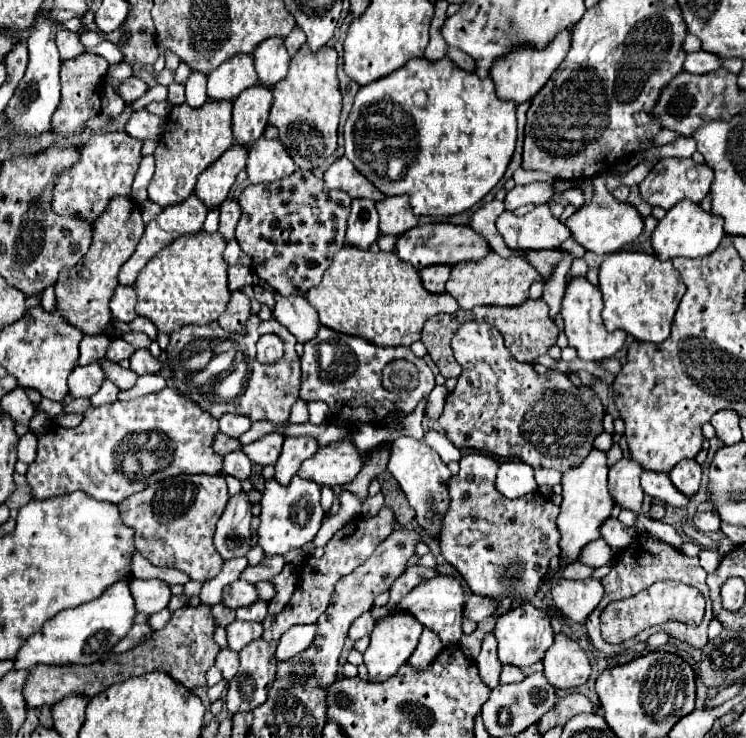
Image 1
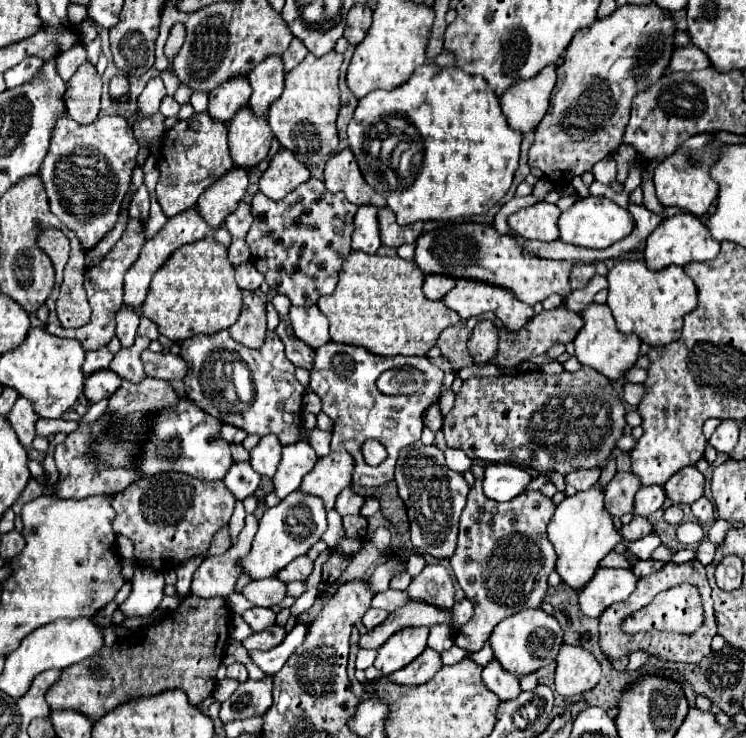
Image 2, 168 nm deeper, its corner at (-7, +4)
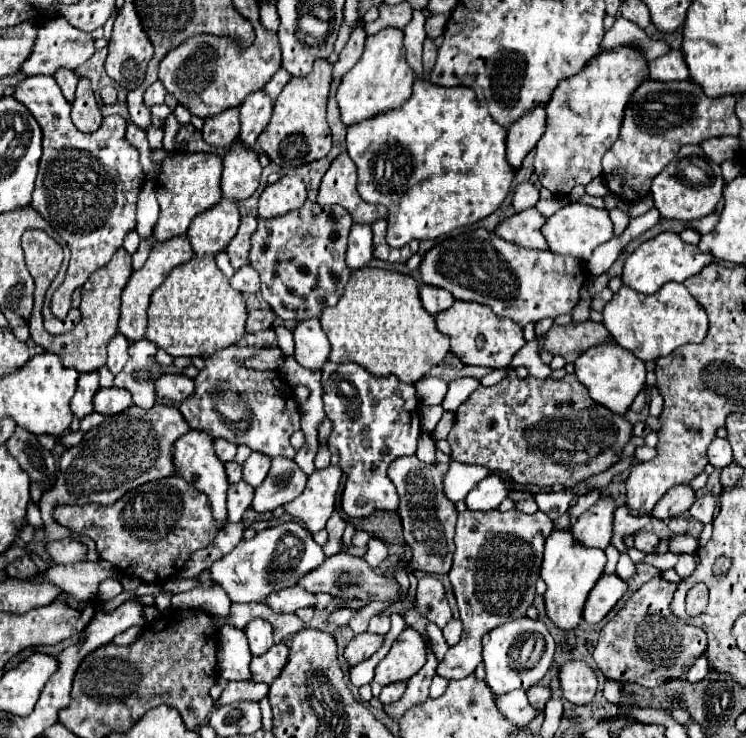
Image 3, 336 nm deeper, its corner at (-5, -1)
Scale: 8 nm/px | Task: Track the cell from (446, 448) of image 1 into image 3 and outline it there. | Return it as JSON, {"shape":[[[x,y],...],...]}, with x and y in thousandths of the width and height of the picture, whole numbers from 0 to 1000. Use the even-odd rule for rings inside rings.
{"shape":[[[603,625],[603,636],[595,646],[595,668],[603,679],[614,682],[635,663],[657,638],[643,630],[625,630],[617,625]]]}

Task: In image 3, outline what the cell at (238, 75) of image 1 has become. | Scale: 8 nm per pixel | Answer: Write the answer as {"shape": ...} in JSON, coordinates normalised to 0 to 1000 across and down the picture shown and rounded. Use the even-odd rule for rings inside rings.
{"shape":[[[303,148],[306,153],[292,153],[292,159],[279,159],[273,164],[271,186],[287,199],[306,202],[322,180],[322,148]]]}

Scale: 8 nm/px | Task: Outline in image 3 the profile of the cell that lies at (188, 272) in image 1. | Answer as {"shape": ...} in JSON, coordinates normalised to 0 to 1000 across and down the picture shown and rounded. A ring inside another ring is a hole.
{"shape":[[[257,348],[252,356],[244,356],[233,367],[228,367],[223,381],[204,397],[198,416],[196,459],[209,465],[231,484],[276,484],[295,470],[316,465],[327,454],[327,438],[327,402],[308,389],[303,373],[290,362],[287,348]]]}

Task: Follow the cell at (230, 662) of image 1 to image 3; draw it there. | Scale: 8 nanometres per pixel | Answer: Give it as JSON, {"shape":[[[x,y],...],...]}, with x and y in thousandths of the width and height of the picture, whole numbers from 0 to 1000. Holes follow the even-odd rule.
{"shape":[[[306,923],[303,934],[298,936],[290,955],[306,955],[316,950],[349,950],[359,939],[357,925],[343,923]]]}

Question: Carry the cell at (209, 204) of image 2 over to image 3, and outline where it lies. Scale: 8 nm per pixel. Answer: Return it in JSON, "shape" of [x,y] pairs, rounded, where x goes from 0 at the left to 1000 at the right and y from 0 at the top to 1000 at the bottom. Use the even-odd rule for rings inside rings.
{"shape":[[[295,270],[292,278],[271,286],[265,297],[255,302],[252,321],[260,343],[268,346],[290,346],[303,337],[314,316],[322,305],[322,289],[316,272]]]}

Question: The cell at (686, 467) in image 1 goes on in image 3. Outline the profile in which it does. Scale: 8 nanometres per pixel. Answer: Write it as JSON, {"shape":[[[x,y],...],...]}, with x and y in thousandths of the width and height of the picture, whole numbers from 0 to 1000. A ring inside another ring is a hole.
{"shape":[[[906,657],[882,679],[882,684],[874,690],[874,698],[879,703],[895,703],[903,698],[914,698],[925,690],[925,684],[933,679],[933,665],[925,657]]]}

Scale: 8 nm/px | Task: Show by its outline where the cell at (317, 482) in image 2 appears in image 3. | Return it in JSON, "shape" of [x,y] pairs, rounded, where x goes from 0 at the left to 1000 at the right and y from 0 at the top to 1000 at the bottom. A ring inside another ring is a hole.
{"shape":[[[442,630],[437,636],[424,636],[413,646],[413,657],[394,679],[381,690],[394,703],[402,703],[418,722],[437,714],[445,692],[450,690],[450,668],[456,660],[458,636]]]}

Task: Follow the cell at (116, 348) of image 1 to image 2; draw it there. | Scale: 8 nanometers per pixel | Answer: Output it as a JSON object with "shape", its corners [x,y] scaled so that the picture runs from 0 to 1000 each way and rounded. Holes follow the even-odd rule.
{"shape":[[[182,455],[177,472],[164,472],[150,493],[147,493],[147,501],[155,504],[161,512],[172,515],[172,518],[180,518],[185,520],[188,515],[196,512],[196,504],[193,504],[193,496],[190,496],[190,488],[188,488],[188,477],[196,474],[201,466],[201,458],[196,455]]]}

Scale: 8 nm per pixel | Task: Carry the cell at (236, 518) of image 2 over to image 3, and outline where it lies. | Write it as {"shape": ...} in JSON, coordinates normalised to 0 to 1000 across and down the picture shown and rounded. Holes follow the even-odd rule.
{"shape":[[[389,703],[375,709],[373,714],[346,720],[343,728],[332,733],[322,733],[314,741],[314,747],[287,760],[282,774],[284,774],[284,785],[295,790],[295,795],[306,804],[311,814],[346,817],[354,814],[357,806],[365,801],[375,801],[381,795],[397,793],[397,787],[405,779],[424,771],[432,760],[434,760],[432,741],[418,730],[418,722],[408,711]]]}

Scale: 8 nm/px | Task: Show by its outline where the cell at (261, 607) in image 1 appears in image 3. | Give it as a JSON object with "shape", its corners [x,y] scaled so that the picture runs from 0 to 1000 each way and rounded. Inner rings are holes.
{"shape":[[[338,839],[330,852],[327,852],[332,871],[335,871],[335,882],[338,888],[351,888],[357,885],[357,879],[362,879],[365,869],[365,847],[354,839]]]}

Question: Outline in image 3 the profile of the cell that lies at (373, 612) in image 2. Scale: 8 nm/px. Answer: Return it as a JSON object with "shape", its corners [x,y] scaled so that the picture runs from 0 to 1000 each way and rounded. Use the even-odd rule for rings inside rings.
{"shape":[[[501,833],[496,839],[496,847],[493,847],[493,855],[496,858],[520,858],[523,852],[523,836],[520,833]]]}

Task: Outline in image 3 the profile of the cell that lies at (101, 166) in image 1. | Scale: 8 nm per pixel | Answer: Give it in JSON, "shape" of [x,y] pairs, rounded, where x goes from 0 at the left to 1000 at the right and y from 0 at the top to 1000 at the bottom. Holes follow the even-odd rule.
{"shape":[[[32,104],[19,118],[19,134],[32,140],[59,180],[59,207],[43,262],[43,280],[78,313],[97,340],[86,383],[70,402],[70,424],[86,432],[94,400],[164,335],[172,313],[182,308],[182,267],[193,248],[185,205],[169,194],[169,164],[161,156],[139,159],[129,180],[110,180],[94,164],[91,140],[72,104]],[[121,207],[121,210],[110,210]]]}

